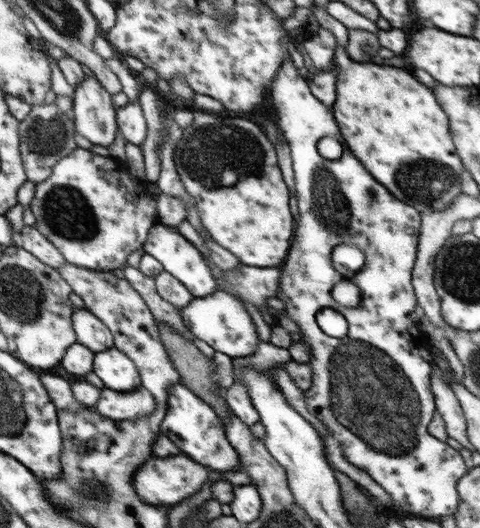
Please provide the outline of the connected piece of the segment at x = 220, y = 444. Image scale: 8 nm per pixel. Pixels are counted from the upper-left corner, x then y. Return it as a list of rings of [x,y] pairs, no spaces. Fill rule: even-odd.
[[[177,382],[168,389],[168,408],[160,423],[161,434],[167,436],[179,451],[211,471],[235,472],[240,470],[240,460],[227,439],[225,428],[217,412],[198,398],[186,385]]]

